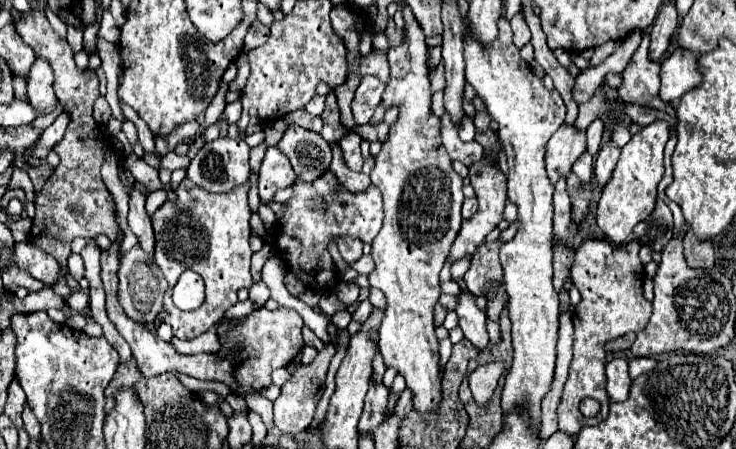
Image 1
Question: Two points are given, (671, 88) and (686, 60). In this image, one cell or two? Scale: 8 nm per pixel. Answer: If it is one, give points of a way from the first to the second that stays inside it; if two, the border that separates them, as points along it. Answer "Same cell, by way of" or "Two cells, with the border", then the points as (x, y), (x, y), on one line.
Same cell, by way of (678, 87)

